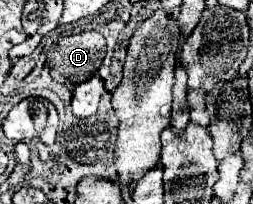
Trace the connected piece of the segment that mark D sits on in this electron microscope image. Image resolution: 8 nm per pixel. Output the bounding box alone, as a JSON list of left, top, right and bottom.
[49,32,105,84]

